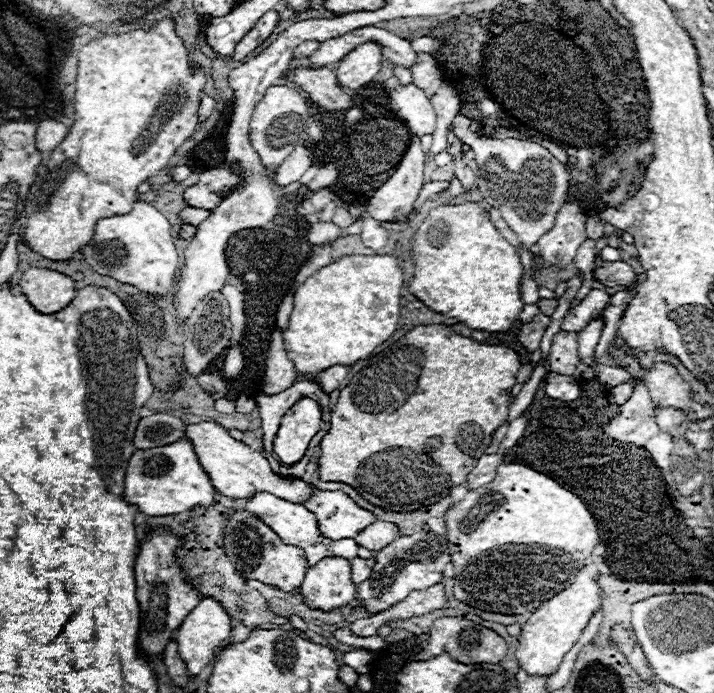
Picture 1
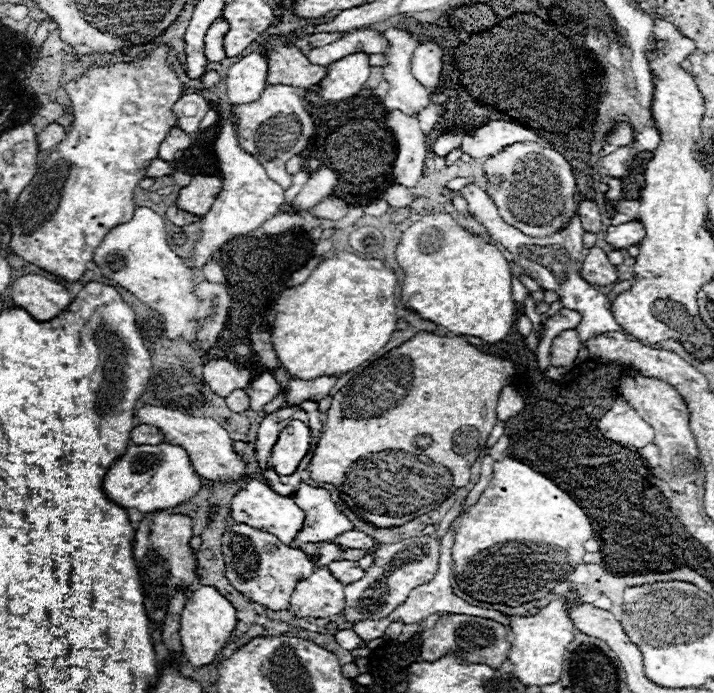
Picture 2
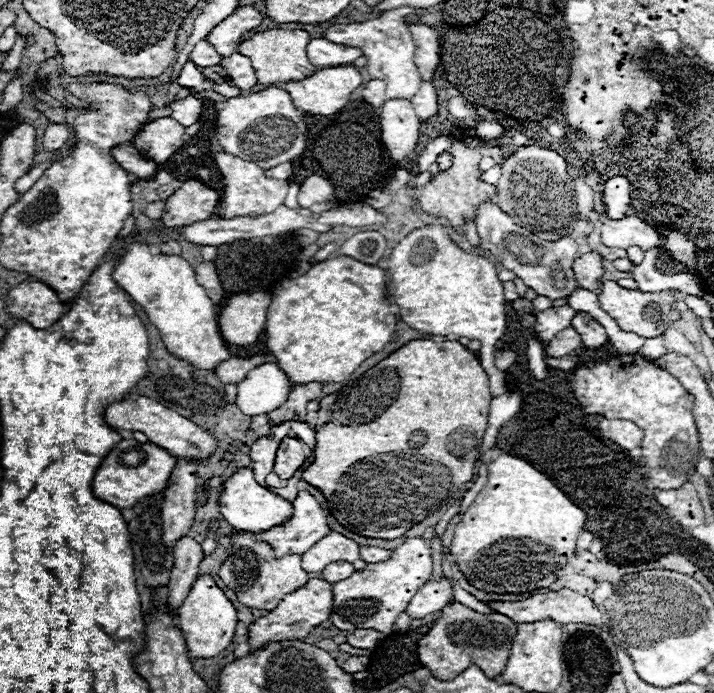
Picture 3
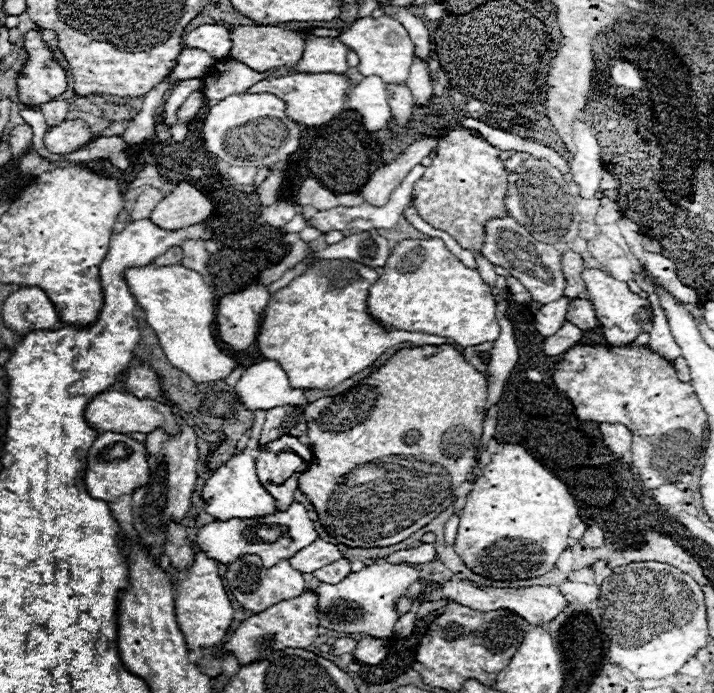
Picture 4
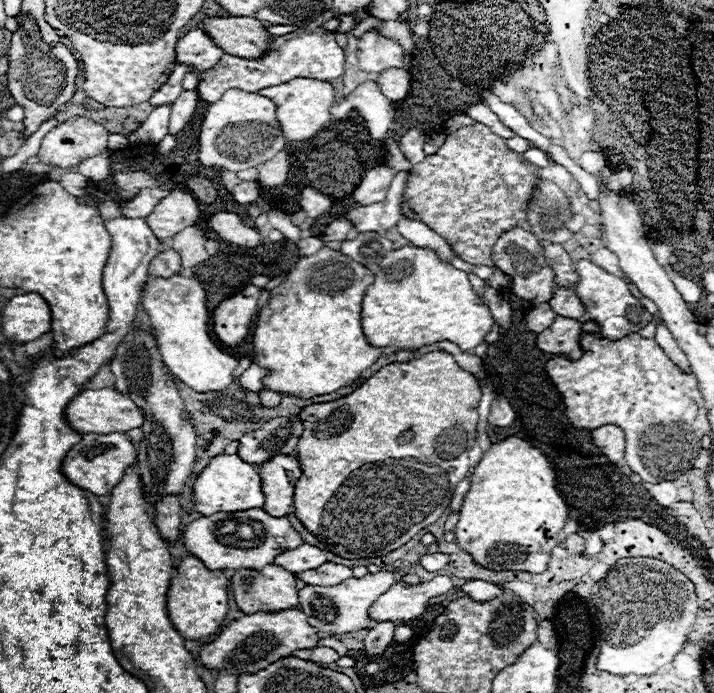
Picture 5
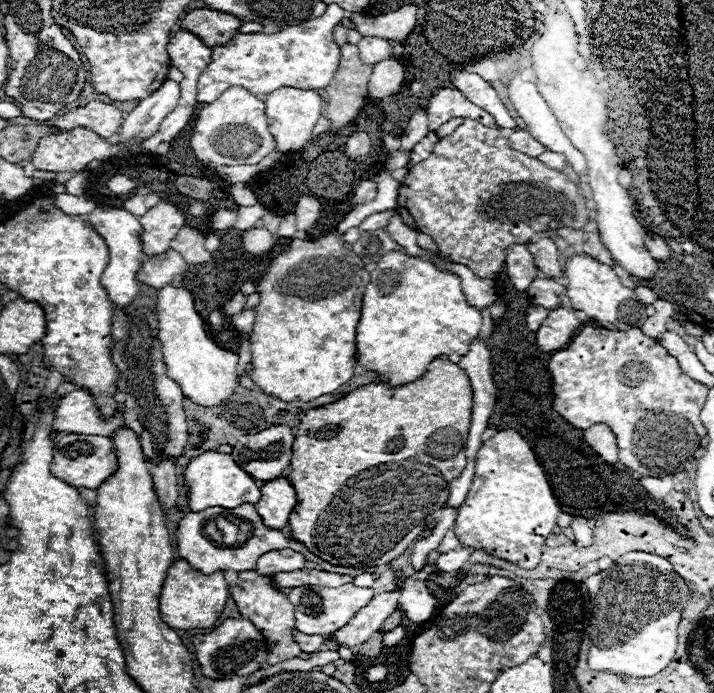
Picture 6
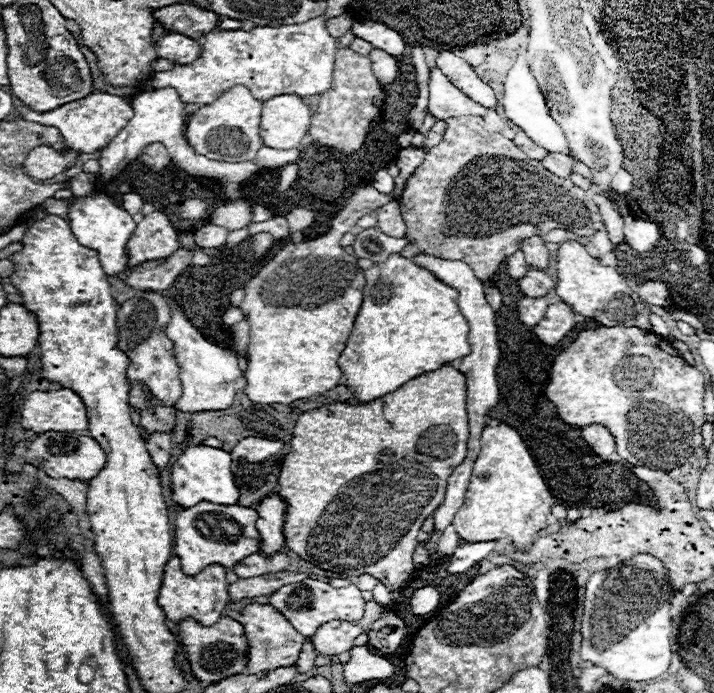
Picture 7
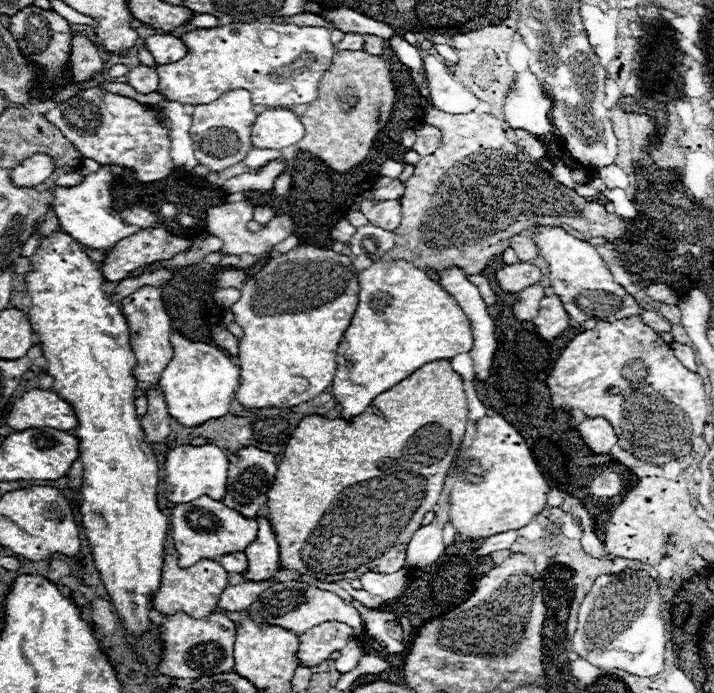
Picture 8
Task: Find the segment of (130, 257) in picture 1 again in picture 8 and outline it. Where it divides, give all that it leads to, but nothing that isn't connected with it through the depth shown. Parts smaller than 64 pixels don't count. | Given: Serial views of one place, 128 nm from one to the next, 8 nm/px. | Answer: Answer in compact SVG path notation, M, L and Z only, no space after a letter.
M174 332L170 342L174 346L174 358L160 378L168 414L186 426L198 426L210 418L224 416L238 390L240 368L232 364L220 348L204 342L192 342L180 332Z

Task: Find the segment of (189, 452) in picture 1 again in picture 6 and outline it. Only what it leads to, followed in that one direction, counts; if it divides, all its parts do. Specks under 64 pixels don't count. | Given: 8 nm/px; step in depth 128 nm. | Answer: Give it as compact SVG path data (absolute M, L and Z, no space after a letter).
M62 434L54 448L52 474L76 488L96 490L104 480L108 480L118 470L118 456L112 438L106 436L86 436L86 434Z

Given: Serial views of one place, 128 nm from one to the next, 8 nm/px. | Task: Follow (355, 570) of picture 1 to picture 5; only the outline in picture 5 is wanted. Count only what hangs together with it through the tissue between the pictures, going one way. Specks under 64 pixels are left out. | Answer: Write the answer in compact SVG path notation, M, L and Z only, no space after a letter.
M326 562L320 568L314 568L314 570L308 570L308 572L300 572L296 576L304 584L312 584L312 586L336 586L342 580L350 578L352 576L352 570L348 566L342 566L342 564Z

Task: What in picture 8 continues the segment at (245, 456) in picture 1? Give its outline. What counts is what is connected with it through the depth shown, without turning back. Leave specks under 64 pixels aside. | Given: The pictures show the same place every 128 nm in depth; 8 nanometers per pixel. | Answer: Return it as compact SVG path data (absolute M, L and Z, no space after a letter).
M34 388L14 400L12 410L8 414L8 426L14 430L72 430L78 426L78 418L72 404L62 400L56 392Z

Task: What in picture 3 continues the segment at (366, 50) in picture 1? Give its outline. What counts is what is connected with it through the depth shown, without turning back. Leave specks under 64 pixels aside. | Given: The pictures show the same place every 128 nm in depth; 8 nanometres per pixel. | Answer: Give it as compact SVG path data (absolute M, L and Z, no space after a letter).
M344 64L344 66L332 66L318 70L310 78L304 78L300 82L288 82L280 84L280 88L288 90L292 94L292 102L296 104L298 110L312 114L312 116L332 116L334 112L342 110L350 102L350 94L362 84L362 74L354 64Z

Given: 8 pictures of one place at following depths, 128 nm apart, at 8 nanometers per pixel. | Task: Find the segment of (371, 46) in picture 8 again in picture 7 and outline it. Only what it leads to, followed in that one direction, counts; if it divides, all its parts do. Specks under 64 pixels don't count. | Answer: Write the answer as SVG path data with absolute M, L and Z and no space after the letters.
M374 48L370 52L370 60L372 60L372 72L374 76L378 78L380 86L386 88L390 86L392 82L396 82L396 76L398 76L398 62L394 56L386 54L384 50L378 50Z

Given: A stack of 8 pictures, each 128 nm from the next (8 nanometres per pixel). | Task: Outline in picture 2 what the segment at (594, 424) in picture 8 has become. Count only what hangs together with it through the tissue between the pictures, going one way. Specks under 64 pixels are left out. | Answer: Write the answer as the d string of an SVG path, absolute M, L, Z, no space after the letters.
M614 404L600 420L598 430L612 442L620 442L624 446L642 448L654 438L654 430L648 422L644 422L636 410L626 404Z

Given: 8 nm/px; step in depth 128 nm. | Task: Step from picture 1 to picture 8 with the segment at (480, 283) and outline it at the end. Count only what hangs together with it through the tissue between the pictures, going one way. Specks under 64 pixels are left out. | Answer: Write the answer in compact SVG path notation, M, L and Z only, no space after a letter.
M378 260L368 270L358 274L360 304L338 346L338 368L332 382L332 394L342 406L342 416L362 414L376 396L400 384L412 372L428 362L450 360L472 348L472 330L466 314L460 310L452 294L434 282L424 270L406 260Z

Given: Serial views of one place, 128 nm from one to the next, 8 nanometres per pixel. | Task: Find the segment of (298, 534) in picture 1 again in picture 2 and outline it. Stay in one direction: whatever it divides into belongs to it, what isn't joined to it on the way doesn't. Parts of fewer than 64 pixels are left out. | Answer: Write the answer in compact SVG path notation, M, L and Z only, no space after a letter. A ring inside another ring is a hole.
M248 480L248 484L232 498L232 518L236 522L244 522L258 530L270 532L276 538L280 538L284 544L294 542L296 534L304 528L304 512L296 506L294 498L280 496L274 490L270 490L270 486L258 480ZM318 542L318 544L304 544L300 546L308 556L314 556L318 558L314 568L320 568L320 566L326 566L330 562L336 562L336 560L352 560L352 562L358 562L360 556L364 554L364 550L340 550L338 544L334 542Z

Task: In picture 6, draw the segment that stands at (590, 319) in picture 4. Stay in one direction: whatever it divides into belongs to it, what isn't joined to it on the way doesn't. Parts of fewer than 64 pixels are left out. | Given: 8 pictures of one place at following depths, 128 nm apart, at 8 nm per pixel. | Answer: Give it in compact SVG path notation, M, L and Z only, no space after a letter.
M540 276L532 282L528 294L534 298L536 304L548 308L548 310L554 310L556 306L562 304L560 296L564 294L564 286L558 284L554 278L546 278L546 276Z

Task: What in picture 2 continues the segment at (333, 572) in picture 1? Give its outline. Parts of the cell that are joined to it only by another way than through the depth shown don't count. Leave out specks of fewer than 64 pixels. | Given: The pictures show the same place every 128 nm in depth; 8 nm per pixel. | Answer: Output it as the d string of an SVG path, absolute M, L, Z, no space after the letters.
M324 566L314 570L306 580L300 580L292 594L290 612L304 618L330 618L340 614L344 604L344 584L340 584Z

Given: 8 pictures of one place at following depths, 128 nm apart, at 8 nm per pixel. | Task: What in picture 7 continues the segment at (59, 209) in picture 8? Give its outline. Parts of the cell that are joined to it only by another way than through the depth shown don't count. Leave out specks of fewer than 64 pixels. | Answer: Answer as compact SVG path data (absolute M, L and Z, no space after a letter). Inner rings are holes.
M156 88L152 92L142 92L132 100L132 110L134 116L132 120L118 132L118 136L102 150L100 154L100 172L98 176L102 178L102 182L112 180L116 174L120 174L120 170L124 170L132 160L138 158L138 154L154 142L160 142L168 148L170 158L184 168L184 172L192 172L194 176L210 176L210 178L226 178L226 182L236 182L242 184L246 182L252 174L258 172L258 166L254 162L238 162L238 164L228 164L228 162L212 162L204 156L198 156L192 146L188 144L188 140L184 138L184 102L180 100L180 96L176 94L174 88ZM94 192L86 198L74 198L74 200L76 202L70 206L70 214L68 214L74 236L78 238L80 244L86 244L98 252L100 264L102 264L106 276L122 274L126 270L126 264L122 264L122 260L126 258L126 242L128 242L128 236L134 232L136 222L132 220L132 216L128 216L128 212L124 208L116 206L102 192ZM108 262L112 262L112 264L108 264Z

